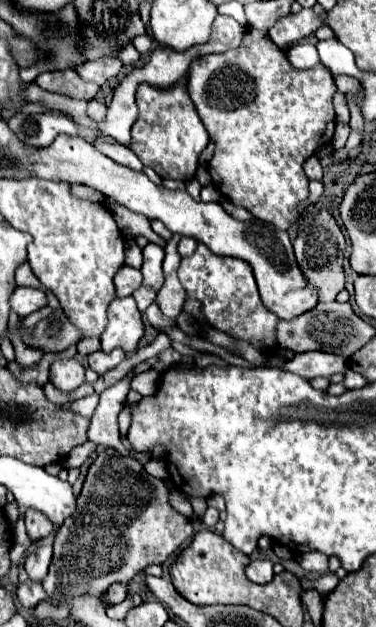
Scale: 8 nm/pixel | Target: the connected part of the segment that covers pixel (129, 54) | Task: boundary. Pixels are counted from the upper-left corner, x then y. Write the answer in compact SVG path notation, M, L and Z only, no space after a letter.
M129 43L129 45L125 45L125 47L121 49L119 59L121 59L125 65L133 65L133 63L137 63L137 61L141 59L141 55L139 55L137 49L133 47L133 43Z

